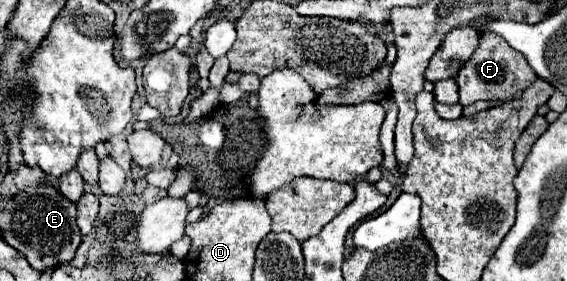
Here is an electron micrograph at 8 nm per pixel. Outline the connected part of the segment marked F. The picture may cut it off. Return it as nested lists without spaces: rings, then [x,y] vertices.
[[[486,31],[482,33],[476,53],[456,75],[456,83],[460,89],[460,105],[466,107],[476,101],[510,101],[516,93],[522,93],[536,79],[536,73],[516,49],[512,49],[500,35]]]

